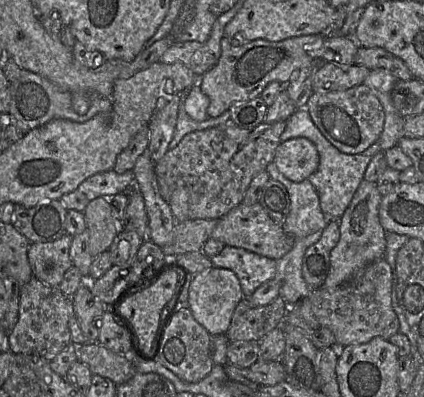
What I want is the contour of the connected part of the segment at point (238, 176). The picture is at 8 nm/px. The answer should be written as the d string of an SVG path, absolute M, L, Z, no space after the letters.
M232 120L214 128L187 134L178 146L168 152L155 164L155 173L163 199L168 203L172 192L179 185L185 185L188 193L189 220L221 219L230 210L242 203L252 179L273 162L275 151L281 143L280 137L286 122L263 122L253 129L241 129Z

